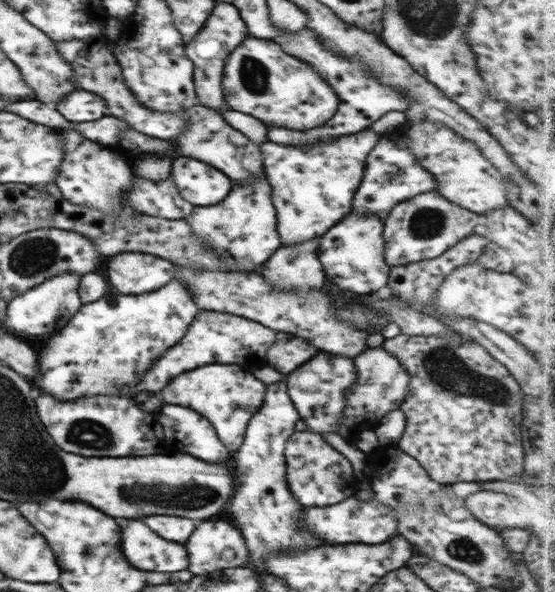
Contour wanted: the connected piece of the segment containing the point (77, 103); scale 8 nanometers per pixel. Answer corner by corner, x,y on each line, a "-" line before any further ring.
73,91
64,97
53,107
73,123
93,121
105,115
105,101
91,91

